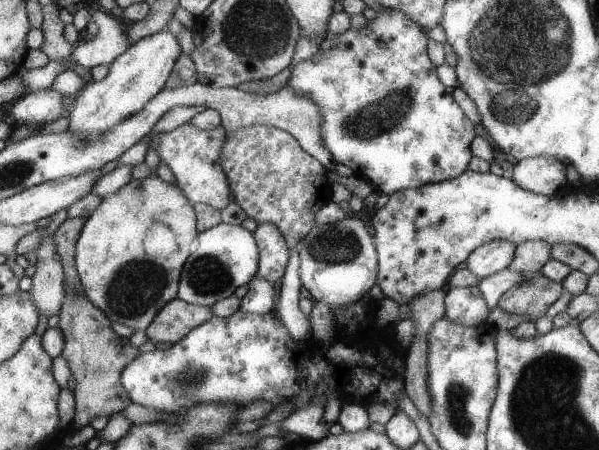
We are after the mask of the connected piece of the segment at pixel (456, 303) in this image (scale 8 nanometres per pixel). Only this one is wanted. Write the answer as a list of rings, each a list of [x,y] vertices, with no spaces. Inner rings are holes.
[[[477,285],[446,287],[445,292],[444,316],[448,320],[453,320],[462,326],[477,326],[485,322],[488,317],[487,304]]]

